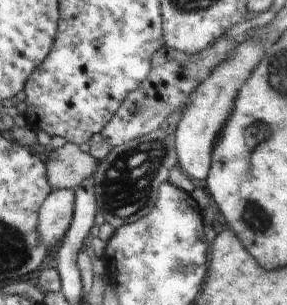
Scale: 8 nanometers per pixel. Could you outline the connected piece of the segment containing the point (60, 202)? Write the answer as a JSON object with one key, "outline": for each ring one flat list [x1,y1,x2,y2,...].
{"outline":[[53,190,41,204,38,213,38,234,41,245,55,247,63,241,74,214,74,191]]}

